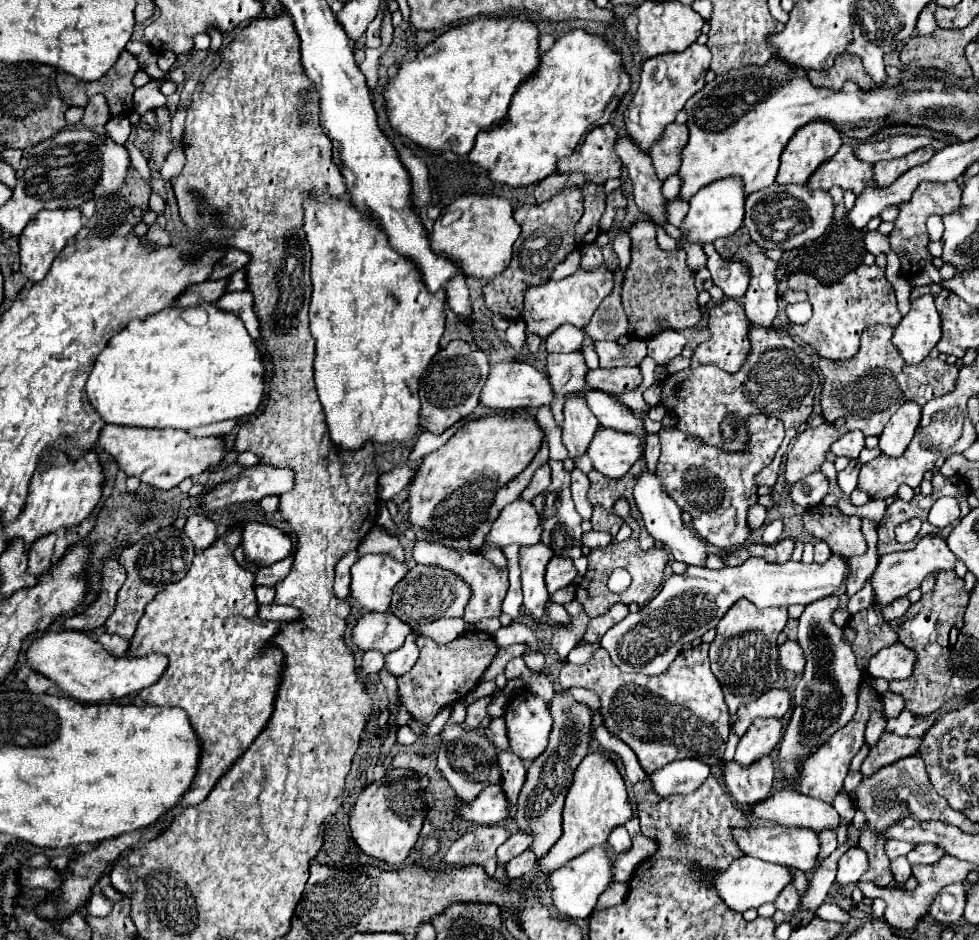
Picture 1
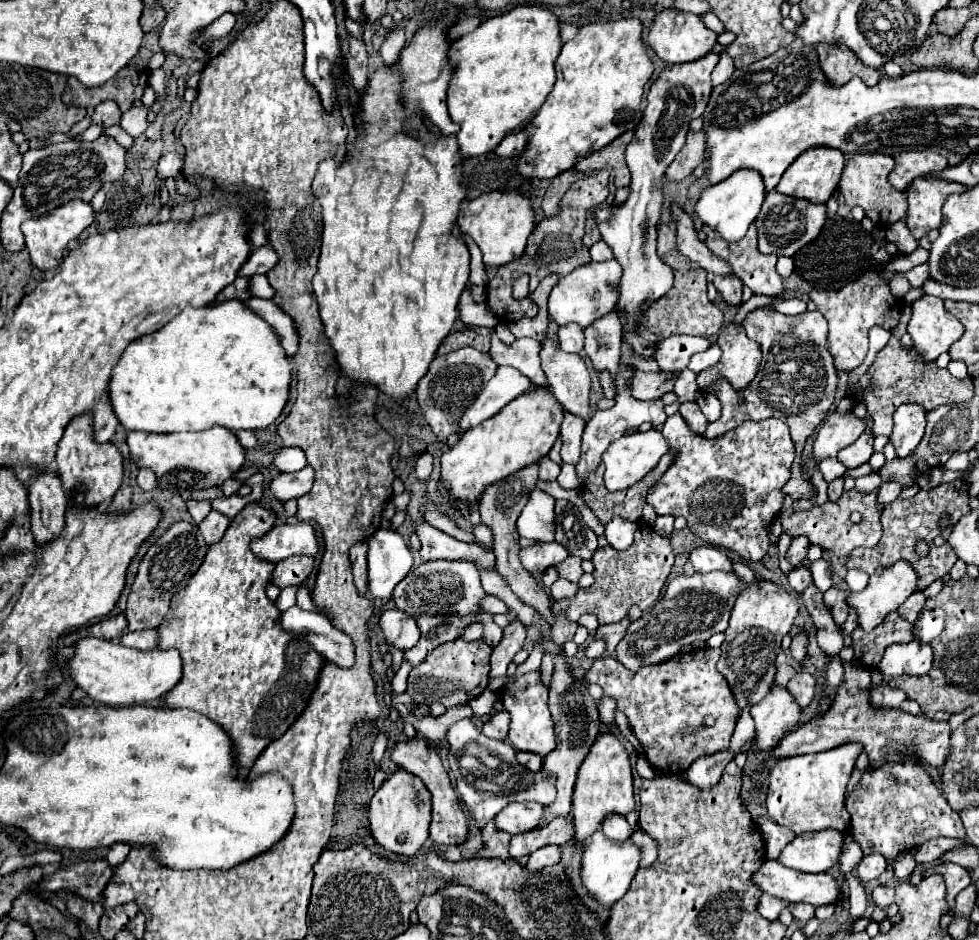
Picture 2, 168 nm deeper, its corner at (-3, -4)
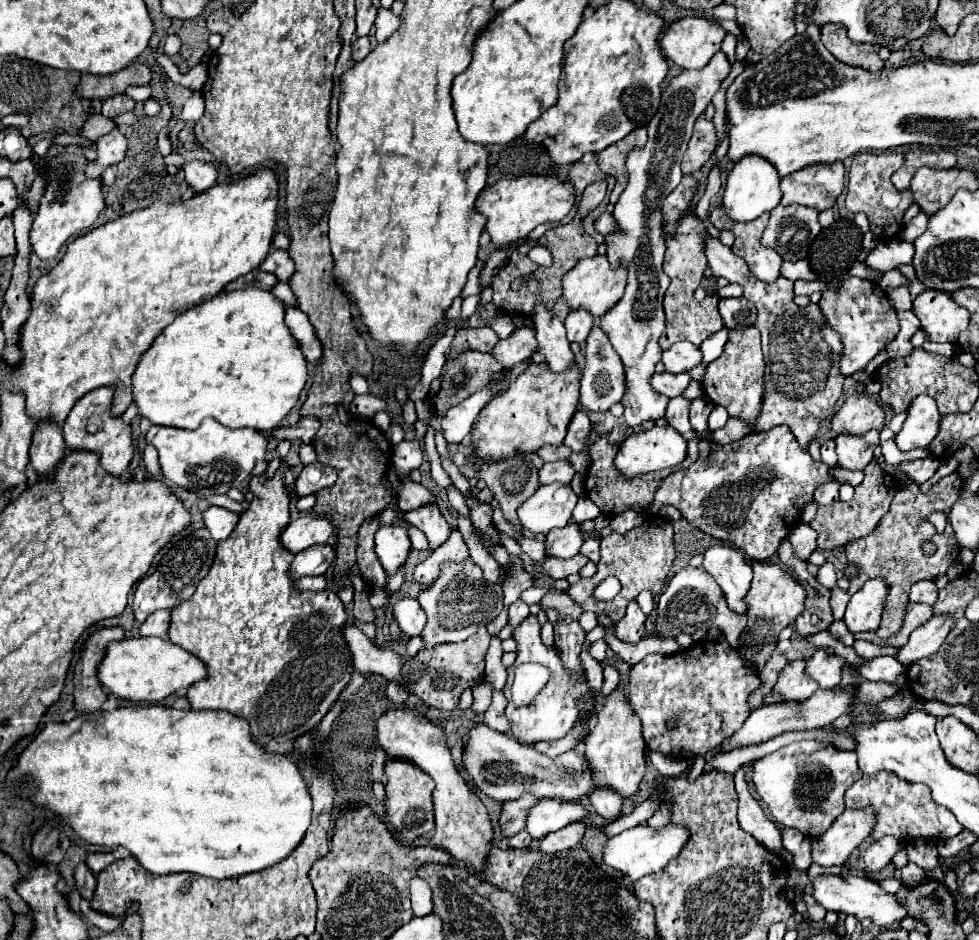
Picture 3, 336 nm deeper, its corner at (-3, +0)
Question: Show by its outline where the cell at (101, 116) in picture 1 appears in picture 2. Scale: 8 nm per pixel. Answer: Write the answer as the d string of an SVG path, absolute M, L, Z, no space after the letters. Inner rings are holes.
M110 100L110 102L102 102L102 104L96 106L94 116L92 116L92 122L108 128L108 126L120 124L120 116L122 116L122 112L120 112L118 104L114 104L114 102Z

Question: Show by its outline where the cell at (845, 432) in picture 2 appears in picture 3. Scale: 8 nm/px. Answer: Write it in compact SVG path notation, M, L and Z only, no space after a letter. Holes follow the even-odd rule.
M852 394L832 418L832 432L836 436L862 436L868 430L880 430L886 420L886 410L866 394Z

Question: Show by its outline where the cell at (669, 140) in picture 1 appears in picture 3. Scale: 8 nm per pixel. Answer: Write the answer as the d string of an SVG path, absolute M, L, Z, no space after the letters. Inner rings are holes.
M700 116L694 124L694 134L688 142L688 150L684 152L682 158L682 172L684 174L692 174L696 170L700 170L710 154L716 148L716 134L714 134L714 124L710 120L706 120L704 116Z

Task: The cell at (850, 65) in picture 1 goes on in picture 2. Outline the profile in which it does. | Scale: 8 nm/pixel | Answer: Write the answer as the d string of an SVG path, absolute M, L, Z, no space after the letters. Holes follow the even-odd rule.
M818 44L816 50L820 54L820 66L832 84L846 84L854 76L862 78L862 82L868 86L878 84L880 72L872 66L866 66L850 48L836 44Z

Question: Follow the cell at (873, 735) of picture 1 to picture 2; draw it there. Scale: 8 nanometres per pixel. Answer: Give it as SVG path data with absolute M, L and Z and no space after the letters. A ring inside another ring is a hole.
M886 682L872 688L872 706L876 708L900 708L900 704L906 700L906 694L900 688L892 688Z

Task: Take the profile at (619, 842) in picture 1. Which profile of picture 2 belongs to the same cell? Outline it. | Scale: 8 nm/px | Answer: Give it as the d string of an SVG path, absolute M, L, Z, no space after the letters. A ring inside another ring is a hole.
M606 816L606 820L602 820L600 832L614 842L624 842L628 836L632 836L634 830L624 816Z

